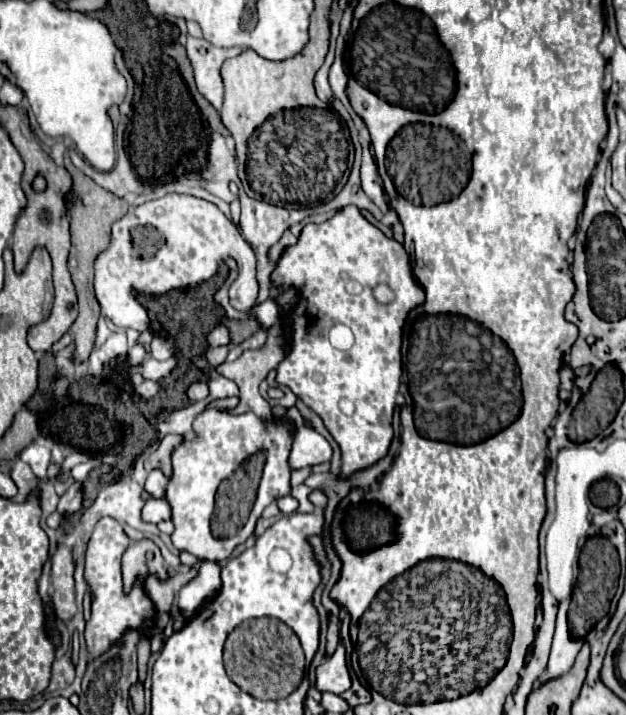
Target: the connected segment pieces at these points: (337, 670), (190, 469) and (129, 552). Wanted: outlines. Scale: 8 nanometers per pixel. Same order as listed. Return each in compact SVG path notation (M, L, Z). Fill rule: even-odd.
M342 642L337 646L333 656L329 656L321 666L317 666L317 684L315 686L319 692L333 692L333 694L341 694L351 688L346 649Z
M209 408L209 410L205 410L203 414L199 414L197 418L195 418L195 438L193 440L183 440L181 444L179 444L179 448L173 452L173 476L171 476L171 480L169 480L169 486L167 486L167 502L171 504L171 510L173 510L173 524L175 524L175 532L171 534L171 540L173 540L173 544L179 548L179 550L185 550L185 552L191 552L191 554L195 554L197 558L201 558L201 560L215 560L215 562L219 562L219 560L225 560L225 558L229 558L231 556L231 552L233 552L233 548L237 546L237 544L243 544L251 534L254 534L255 527L257 524L257 520L259 520L259 510L255 510L255 506L267 506L267 504L271 504L273 500L277 500L279 496L287 496L287 494L291 494L291 470L289 470L289 466L287 466L287 454L289 454L289 450L291 450L291 442L293 442L293 424L289 422L289 420L275 420L275 418L271 418L271 420L261 420L261 418L257 418L253 412L247 412L247 414L229 414L229 412L221 412L221 410L217 410L217 408ZM259 448L265 448L267 452L269 452L269 456L267 456L267 462L265 462L265 470L263 470L263 478L261 478L261 486L259 486L259 494L257 494L257 502L255 502L255 506L253 506L253 510L251 510L251 516L249 516L249 520L247 520L247 524L235 534L235 536L231 536L231 538L213 538L211 536L211 514L213 514L213 506L215 506L215 492L217 492L217 486L227 478L227 476L231 476L233 474L233 470L237 470L243 462L245 462L245 458L247 456L251 456L251 454L255 454Z
M141 538L137 542L131 542L123 554L125 592L131 590L136 580L144 582L147 574L157 574L159 578L167 578L169 570L165 568L165 562L157 544L147 538Z

